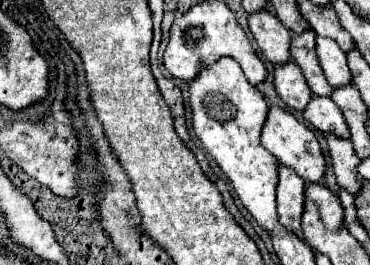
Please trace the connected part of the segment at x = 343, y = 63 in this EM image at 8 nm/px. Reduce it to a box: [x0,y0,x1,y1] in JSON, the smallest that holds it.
[317,38,353,88]

